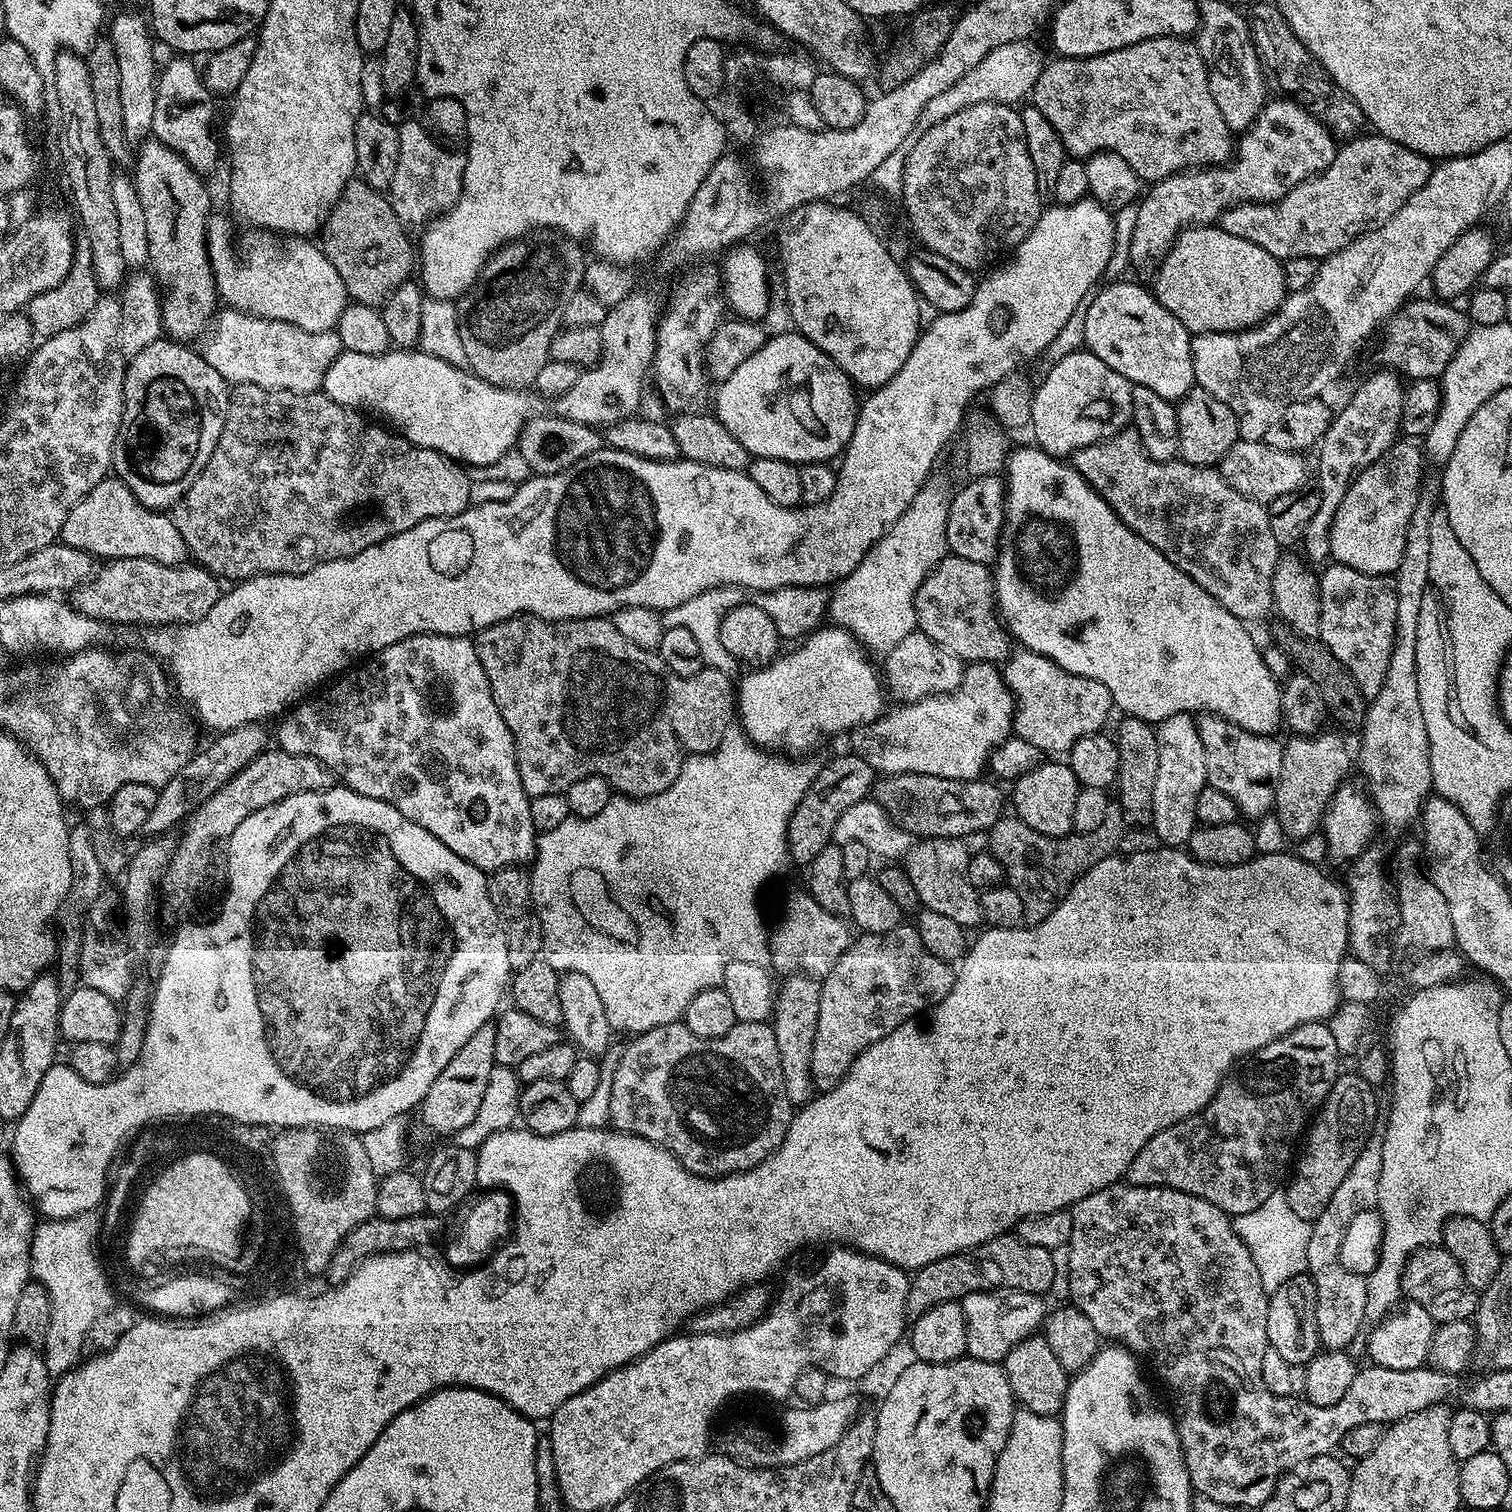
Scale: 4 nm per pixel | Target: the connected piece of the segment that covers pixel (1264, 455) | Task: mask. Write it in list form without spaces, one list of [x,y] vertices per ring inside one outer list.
[[[1237,440],[1236,444],[1221,458],[1218,471],[1220,476],[1238,494],[1256,500],[1265,506],[1291,492],[1301,491],[1305,487],[1304,479],[1310,472],[1304,469],[1303,455],[1286,450],[1278,450],[1263,440]]]

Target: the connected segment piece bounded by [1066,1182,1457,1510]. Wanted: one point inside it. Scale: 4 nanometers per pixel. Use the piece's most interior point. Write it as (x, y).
(1164, 1273)

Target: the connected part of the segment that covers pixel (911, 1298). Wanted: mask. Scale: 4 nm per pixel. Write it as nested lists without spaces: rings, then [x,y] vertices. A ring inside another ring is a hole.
[[[1015,1234],[996,1236],[980,1244],[976,1248],[969,1248],[967,1252],[955,1252],[946,1258],[938,1258],[938,1262],[930,1262],[926,1266],[915,1269],[914,1275],[908,1282],[908,1316],[921,1316],[926,1310],[938,1306],[942,1302],[962,1301],[975,1292],[990,1292],[993,1290],[1007,1290],[1010,1292],[1034,1292],[1048,1294],[1052,1283],[1056,1280],[1056,1260],[1053,1249],[1042,1246],[1030,1246],[1022,1242]]]

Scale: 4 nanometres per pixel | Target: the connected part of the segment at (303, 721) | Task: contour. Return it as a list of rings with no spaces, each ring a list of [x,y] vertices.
[[[408,636],[402,642],[394,642],[347,669],[339,679],[329,683],[323,690],[317,691],[311,698],[289,707],[283,713],[280,722],[276,728],[276,736],[274,732],[274,740],[283,752],[318,758],[318,762],[322,762],[324,767],[330,769],[347,788],[366,798],[378,798],[392,804],[402,815],[410,818],[410,822],[434,834],[438,842],[454,850],[454,854],[458,854],[476,868],[483,868],[485,873],[491,874],[497,868],[520,866],[533,859],[538,833],[530,822],[528,805],[530,797],[525,794],[522,778],[518,774],[516,747],[506,722],[502,722],[502,714],[498,714],[498,706],[494,706],[486,670],[482,670],[482,662],[478,662],[476,645],[468,636]]]

